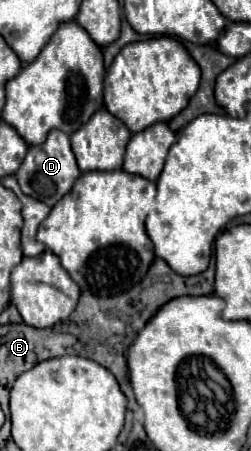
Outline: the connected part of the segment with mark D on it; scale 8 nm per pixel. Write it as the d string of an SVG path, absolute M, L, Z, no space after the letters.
M50 131L48 139L44 143L40 143L40 147L30 147L24 157L24 163L16 171L16 179L18 179L24 195L34 197L50 207L56 205L62 199L62 195L66 193L64 185L72 185L78 175L80 175L80 169L76 165L76 159L74 159L74 153L70 147L70 137L62 131Z

